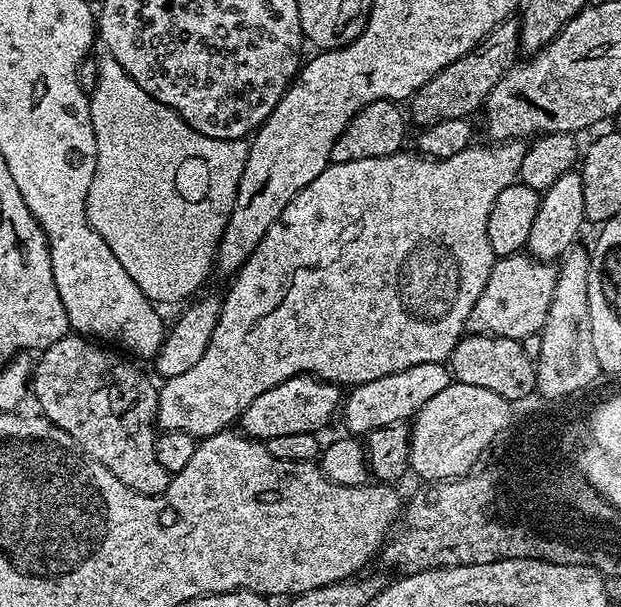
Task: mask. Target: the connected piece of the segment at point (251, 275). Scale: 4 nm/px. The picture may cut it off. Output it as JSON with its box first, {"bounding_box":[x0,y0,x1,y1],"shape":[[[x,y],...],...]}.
{"bounding_box":[155,140,528,440],"shape":[[[523,140],[487,145],[491,146],[472,144],[457,152],[457,156],[448,158],[428,158],[418,152],[400,152],[369,160],[331,162],[323,169],[321,176],[317,176],[317,180],[309,180],[309,184],[305,184],[305,188],[301,188],[301,192],[297,192],[289,204],[285,204],[285,212],[277,216],[273,228],[265,232],[261,244],[257,244],[249,260],[245,260],[238,274],[230,279],[231,287],[227,295],[222,295],[217,328],[213,328],[213,340],[209,340],[205,356],[201,356],[201,360],[197,360],[189,372],[166,379],[163,386],[158,387],[159,411],[155,417],[158,429],[189,432],[189,436],[202,440],[238,423],[245,408],[249,408],[249,404],[253,404],[261,392],[269,392],[269,388],[277,388],[277,384],[290,378],[314,376],[324,382],[350,388],[369,380],[381,380],[381,376],[389,376],[405,368],[413,368],[413,364],[446,363],[464,333],[469,312],[473,312],[473,304],[477,304],[477,296],[481,296],[481,288],[485,288],[489,272],[497,261],[487,235],[493,200],[497,200],[497,196],[501,196],[501,192],[518,179],[521,160],[528,147]]]}

